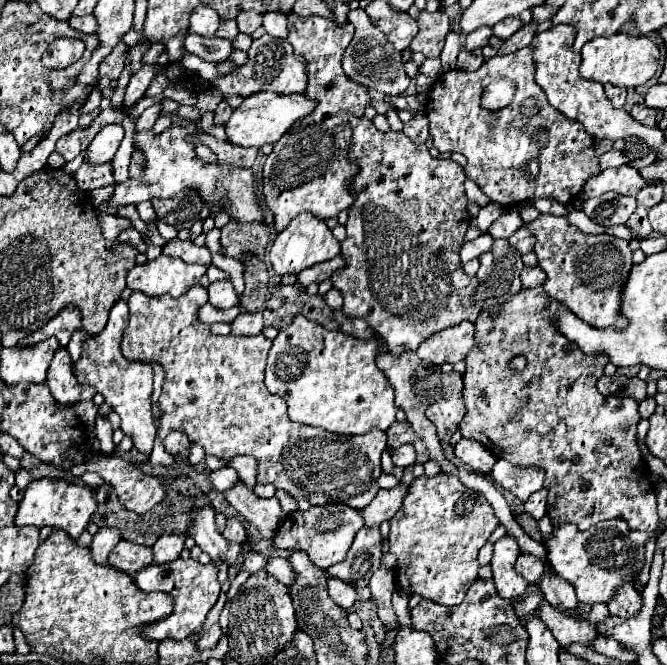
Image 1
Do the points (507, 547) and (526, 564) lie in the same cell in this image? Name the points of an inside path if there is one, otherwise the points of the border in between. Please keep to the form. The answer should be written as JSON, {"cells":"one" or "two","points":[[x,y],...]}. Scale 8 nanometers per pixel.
{"cells":"two","points":[[522,552],[515,563],[515,569],[530,584]]}

